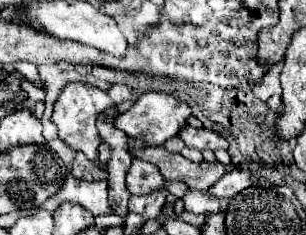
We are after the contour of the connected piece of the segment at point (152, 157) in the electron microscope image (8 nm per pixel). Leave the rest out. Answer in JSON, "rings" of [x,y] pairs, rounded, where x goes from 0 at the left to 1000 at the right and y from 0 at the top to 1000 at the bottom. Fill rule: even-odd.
{"rings":[[[477,626],[471,643],[438,643],[431,660],[503,694],[536,745],[536,762],[595,770],[634,804],[686,804],[693,779],[719,770],[745,728],[771,711],[765,694],[725,702],[719,685],[634,694],[634,685],[601,677],[588,651],[549,651],[536,626]]]}

